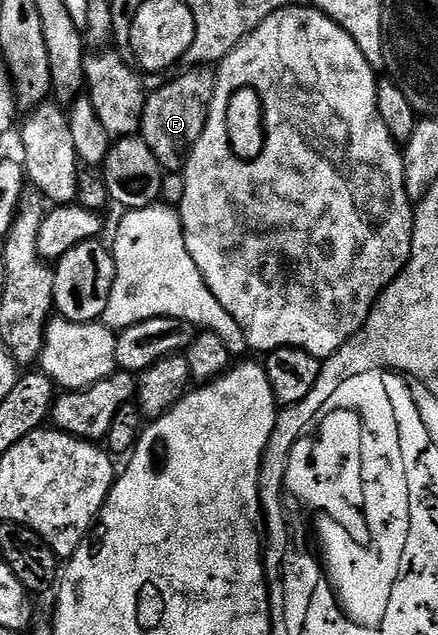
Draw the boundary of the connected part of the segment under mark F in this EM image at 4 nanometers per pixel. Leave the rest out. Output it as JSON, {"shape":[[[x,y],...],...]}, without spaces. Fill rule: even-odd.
{"shape":[[[198,69],[202,70],[190,70],[187,74],[172,79],[167,86],[160,87],[155,94],[153,91],[142,115],[141,137],[146,139],[148,148],[152,148],[156,160],[160,160],[163,171],[166,172],[181,171],[185,167],[190,151],[202,139],[206,118],[212,113],[213,106],[210,105],[218,90],[218,78],[210,71],[213,69]]]}

